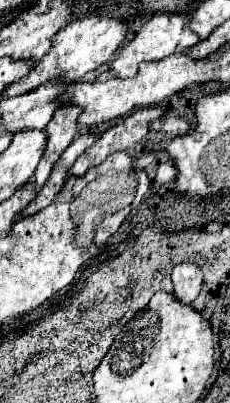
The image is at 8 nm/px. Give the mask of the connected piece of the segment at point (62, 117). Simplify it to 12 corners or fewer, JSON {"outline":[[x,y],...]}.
{"outline":[[59,106],[45,126],[47,144],[33,174],[41,188],[79,134],[77,106]]}

